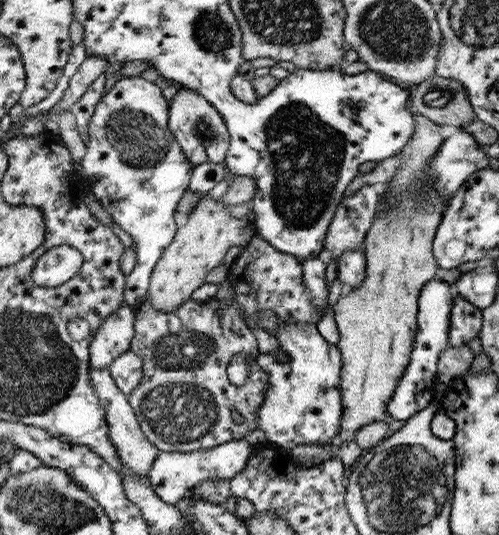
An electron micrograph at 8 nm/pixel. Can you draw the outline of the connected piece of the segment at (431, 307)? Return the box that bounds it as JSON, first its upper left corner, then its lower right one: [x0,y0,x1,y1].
[388,280,453,422]

